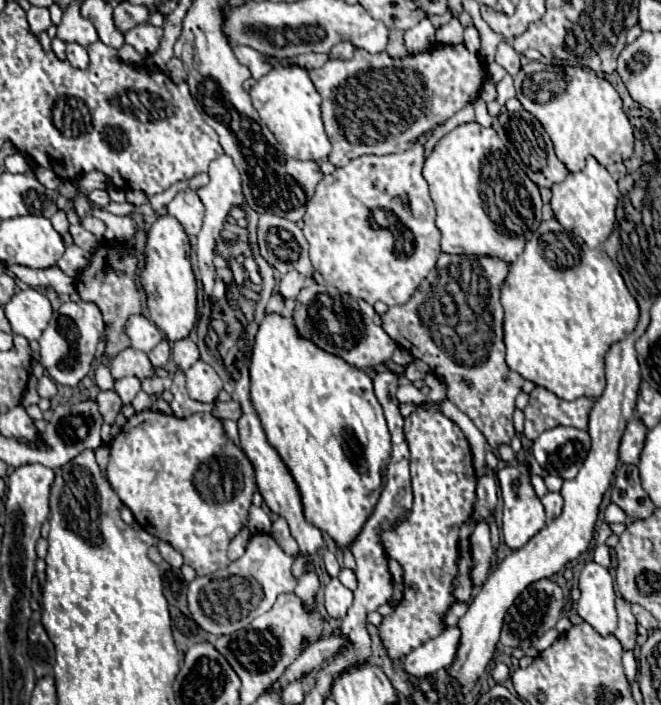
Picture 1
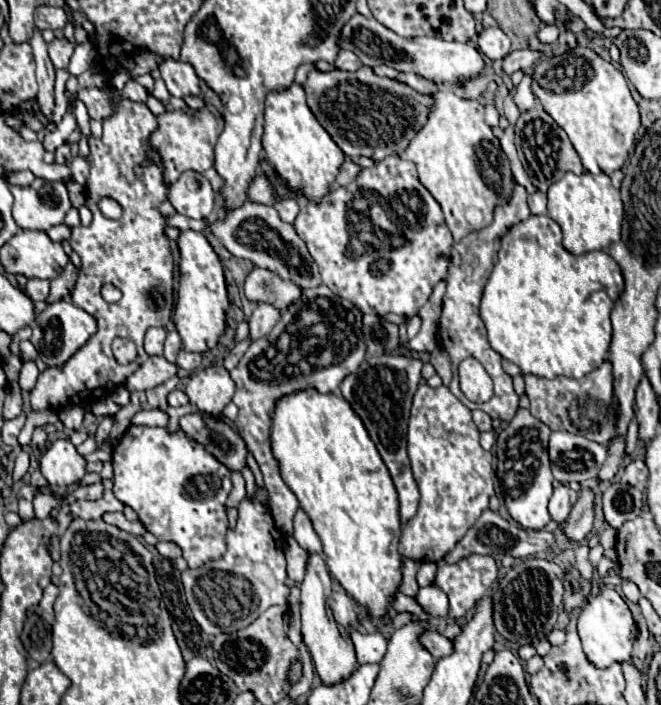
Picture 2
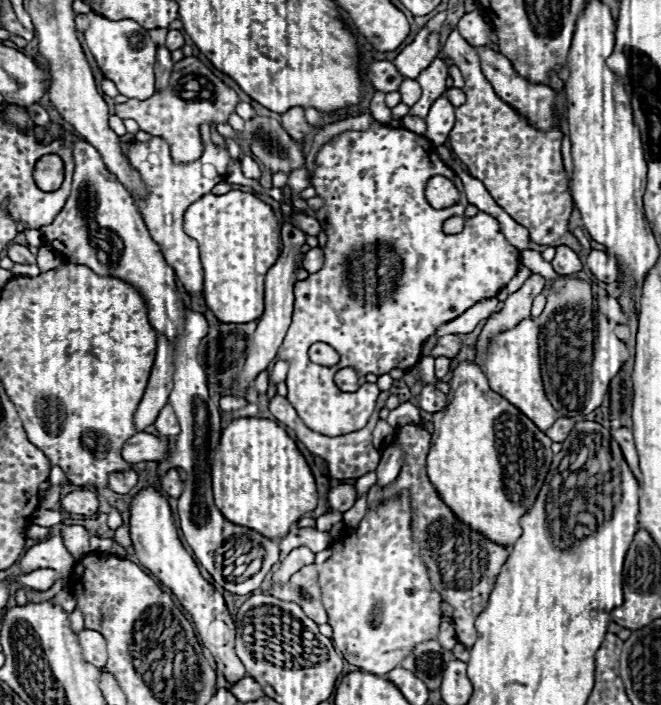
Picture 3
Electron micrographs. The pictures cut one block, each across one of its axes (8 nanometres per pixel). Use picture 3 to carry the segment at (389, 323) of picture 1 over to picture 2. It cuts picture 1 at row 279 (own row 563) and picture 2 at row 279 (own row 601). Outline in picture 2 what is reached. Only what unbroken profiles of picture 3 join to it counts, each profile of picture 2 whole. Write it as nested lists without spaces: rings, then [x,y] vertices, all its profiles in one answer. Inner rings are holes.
[[[516,184],[514,186],[514,194],[510,198],[510,202],[506,206],[498,206],[494,212],[494,222],[478,232],[468,234],[466,238],[462,238],[460,242],[456,242],[452,246],[452,254],[450,254],[450,266],[448,266],[448,274],[446,274],[446,294],[442,298],[442,314],[440,314],[440,338],[442,338],[442,346],[448,354],[448,358],[452,360],[452,382],[450,382],[450,392],[462,402],[466,404],[470,410],[484,410],[486,414],[490,414],[492,418],[498,418],[502,422],[510,422],[518,410],[518,394],[512,388],[512,378],[504,372],[502,368],[502,358],[500,354],[496,354],[490,346],[488,346],[488,338],[484,334],[484,322],[478,314],[480,308],[480,298],[482,298],[482,290],[488,282],[488,276],[492,272],[494,266],[494,256],[496,250],[500,246],[500,238],[508,232],[508,228],[512,228],[514,224],[522,222],[524,218],[530,216],[528,204],[526,204],[526,190]],[[464,358],[476,358],[486,372],[490,374],[490,378],[494,380],[494,396],[484,402],[484,404],[474,404],[470,402],[458,388],[458,364]]]

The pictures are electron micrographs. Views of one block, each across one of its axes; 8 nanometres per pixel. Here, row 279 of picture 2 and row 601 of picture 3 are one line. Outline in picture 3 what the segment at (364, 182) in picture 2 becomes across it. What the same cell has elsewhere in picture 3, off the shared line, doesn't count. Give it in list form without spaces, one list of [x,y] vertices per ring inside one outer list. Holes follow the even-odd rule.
[[[400,492],[398,496],[368,508],[356,528],[344,528],[340,538],[332,540],[332,544],[342,546],[320,566],[322,604],[328,614],[328,624],[332,626],[334,648],[342,652],[350,664],[376,676],[384,676],[392,668],[398,668],[400,662],[412,654],[416,644],[434,640],[442,622],[442,598],[434,590],[424,562],[420,560],[420,544],[416,544],[412,534],[414,520],[414,500],[410,498],[410,492]]]

